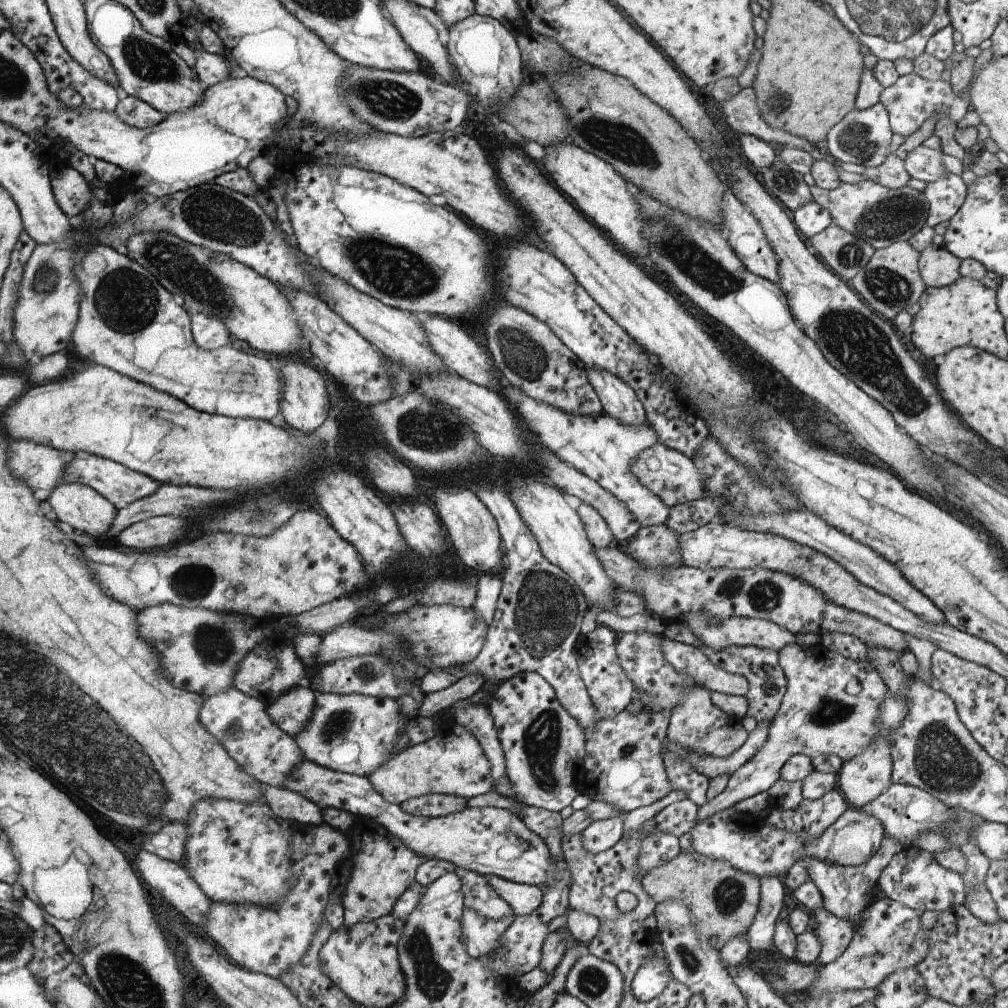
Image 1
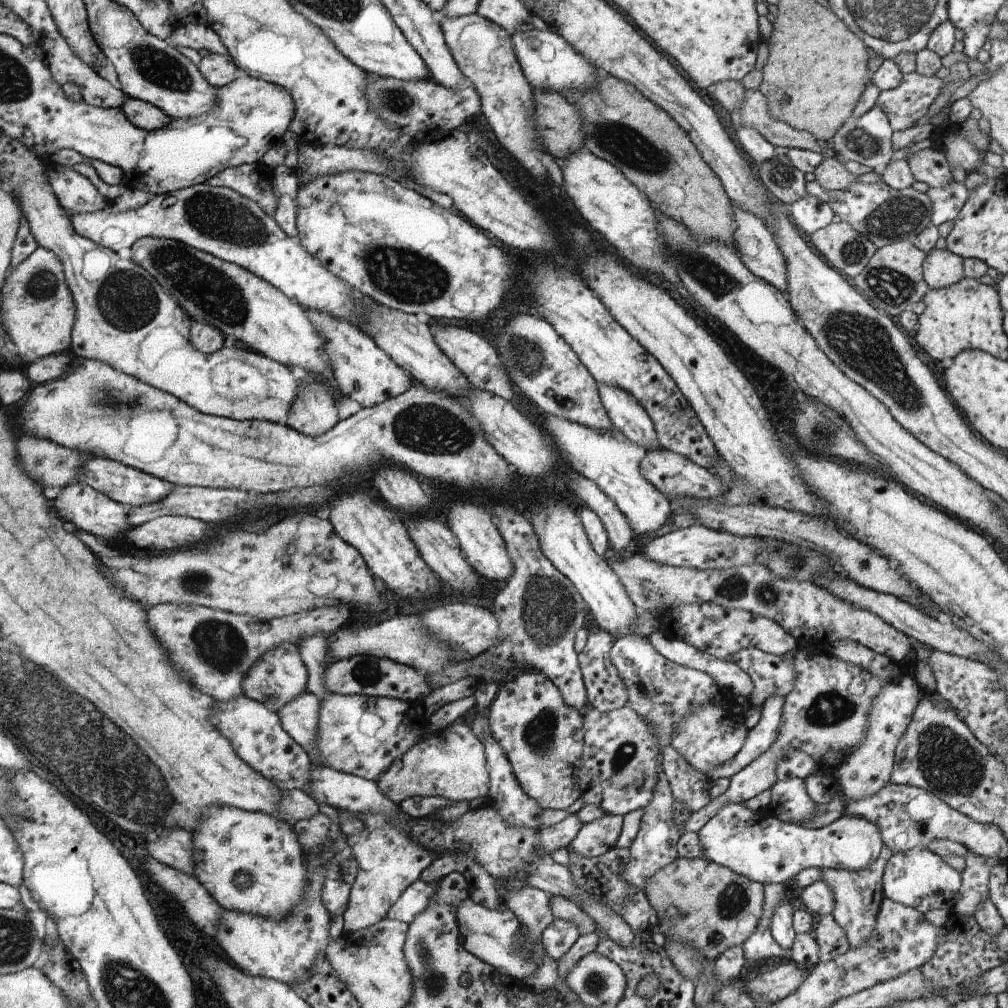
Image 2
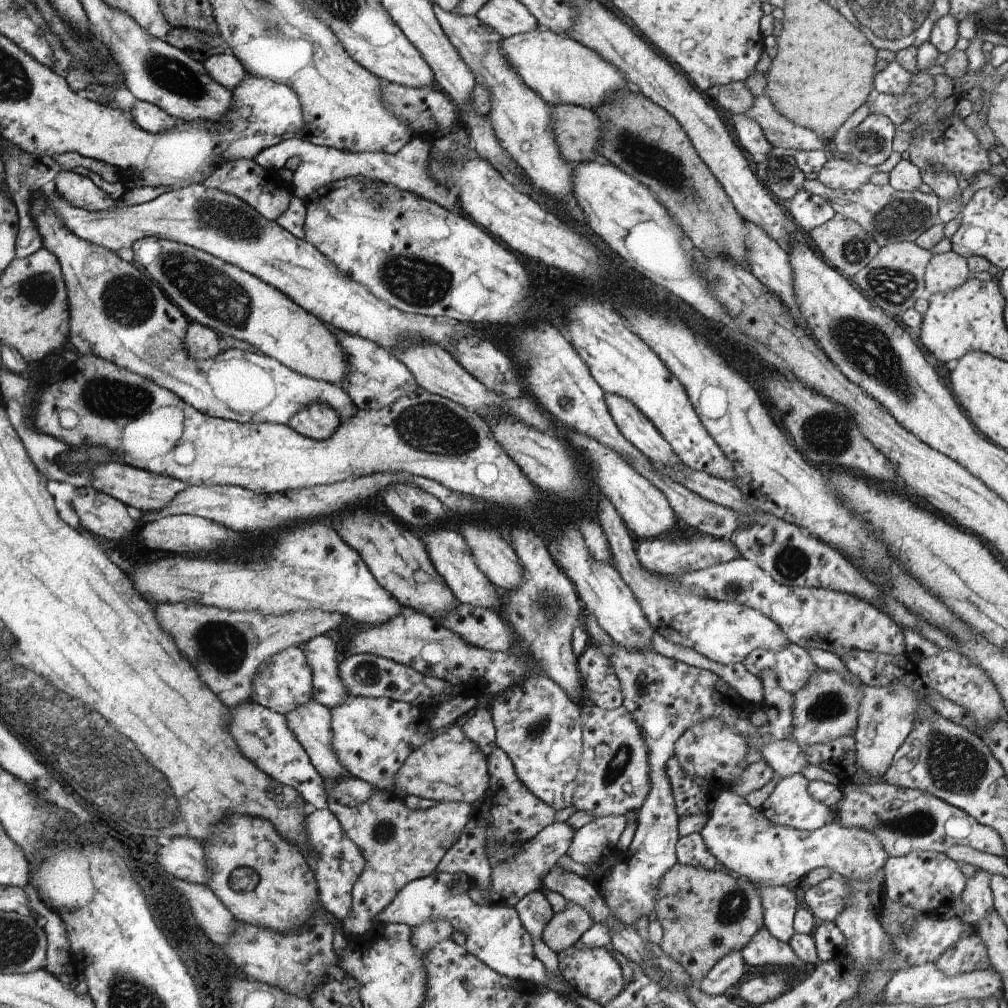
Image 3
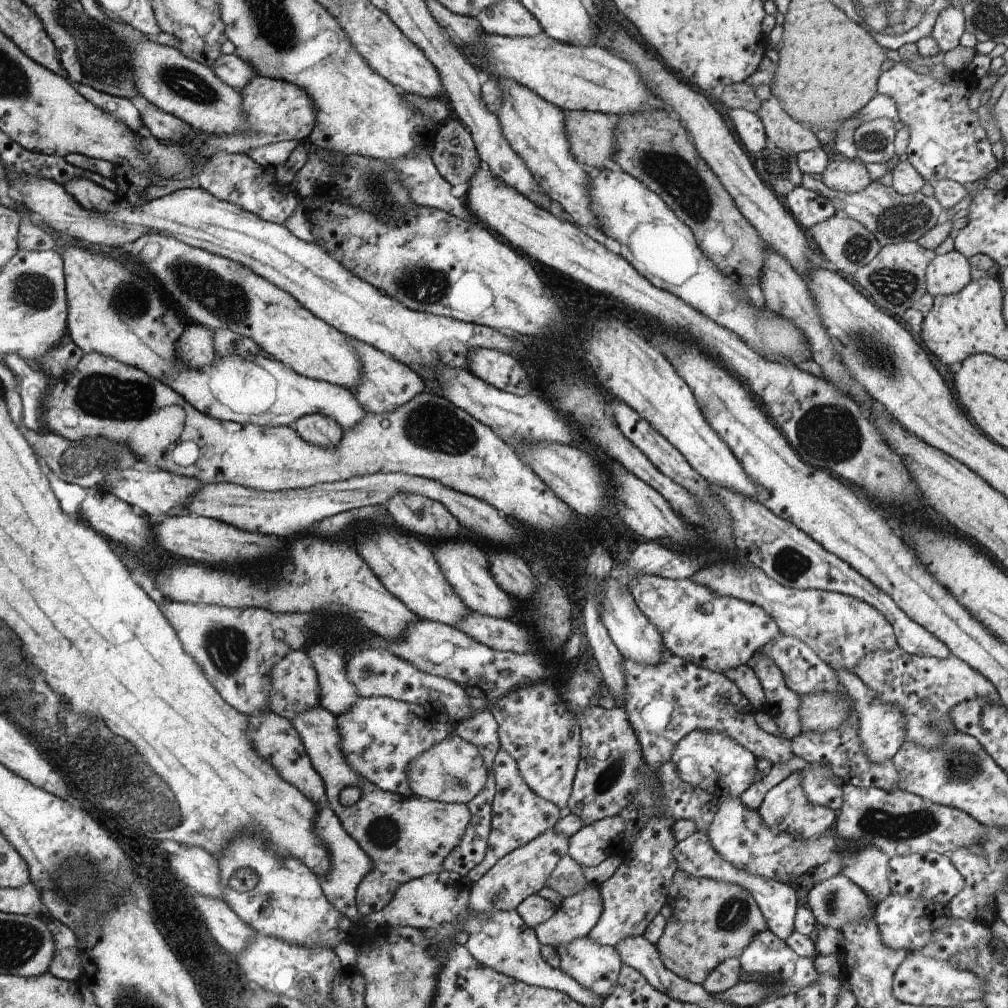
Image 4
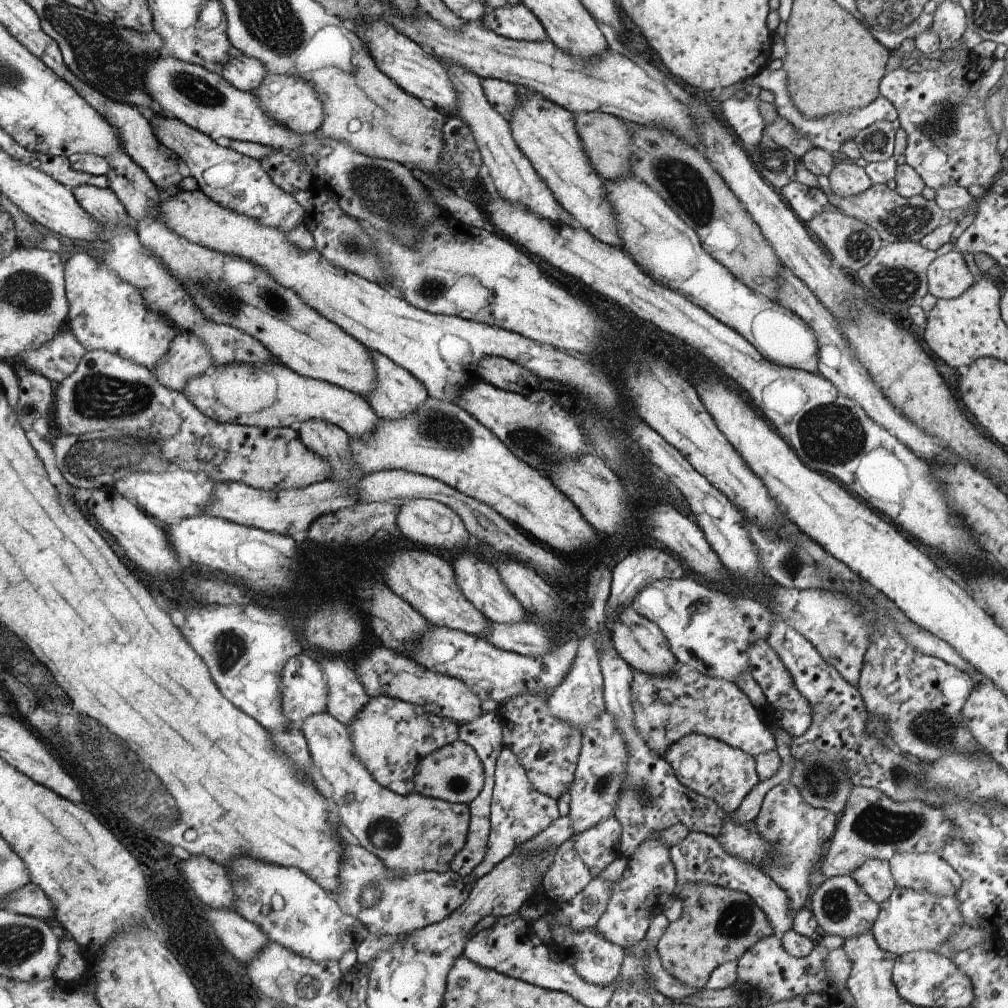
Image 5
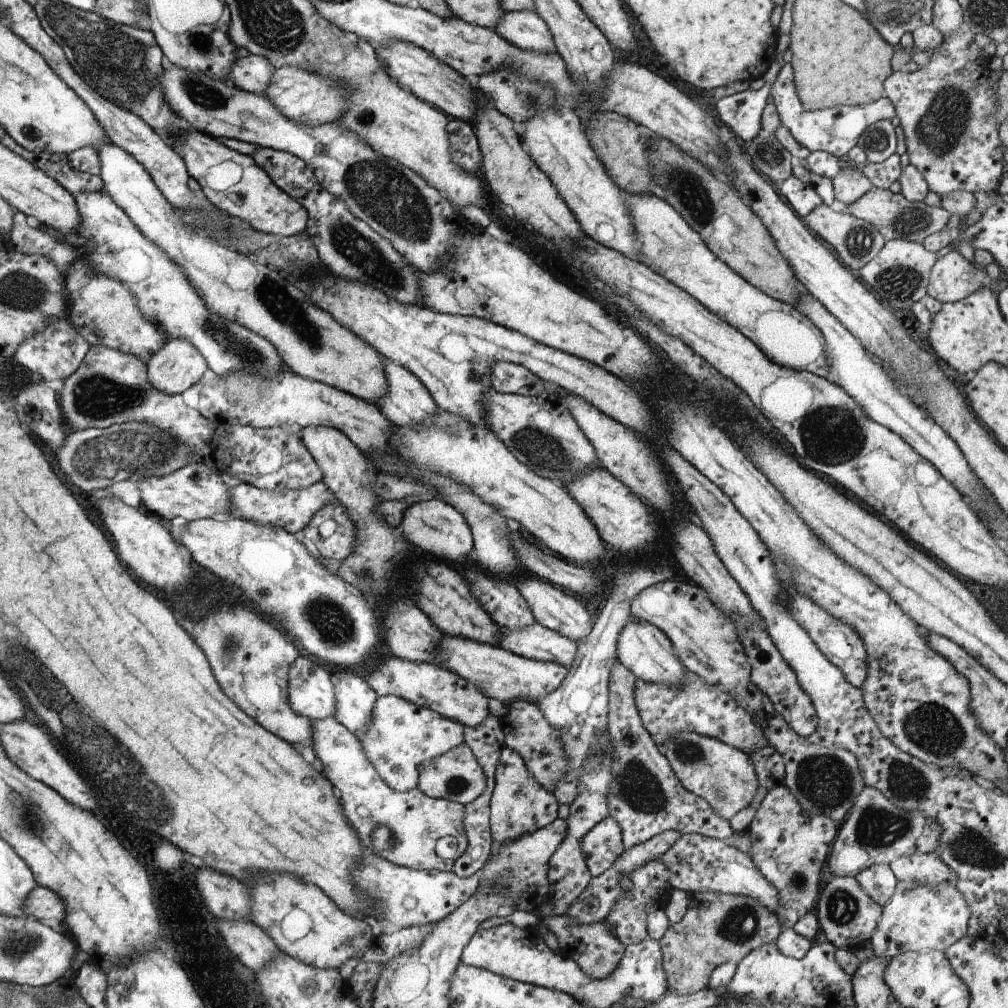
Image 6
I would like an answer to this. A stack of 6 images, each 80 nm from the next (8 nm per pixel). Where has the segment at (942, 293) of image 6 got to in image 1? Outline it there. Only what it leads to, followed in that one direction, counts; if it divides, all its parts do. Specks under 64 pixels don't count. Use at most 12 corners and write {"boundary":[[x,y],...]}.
{"boundary":[[930,243],[919,252],[927,287],[945,287],[961,276],[961,260]]}

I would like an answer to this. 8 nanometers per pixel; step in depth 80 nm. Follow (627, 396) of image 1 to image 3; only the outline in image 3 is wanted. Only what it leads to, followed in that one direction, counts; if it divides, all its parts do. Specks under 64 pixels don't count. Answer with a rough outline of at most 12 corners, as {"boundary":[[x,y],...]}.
{"boundary":[[605,393],[624,438],[646,458],[684,465],[631,400]]}

